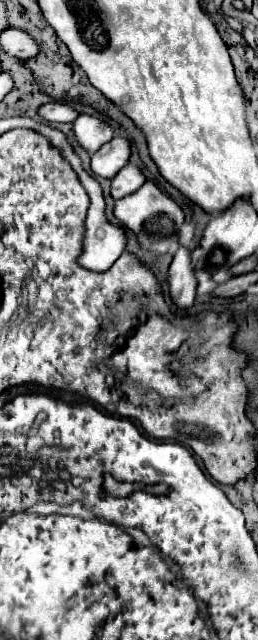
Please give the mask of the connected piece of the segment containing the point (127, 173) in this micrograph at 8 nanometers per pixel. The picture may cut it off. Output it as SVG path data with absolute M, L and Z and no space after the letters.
M127 164L119 170L119 174L113 178L111 182L111 196L115 200L127 196L127 194L133 194L135 190L139 190L141 186L145 184L145 174L139 166L135 164Z

